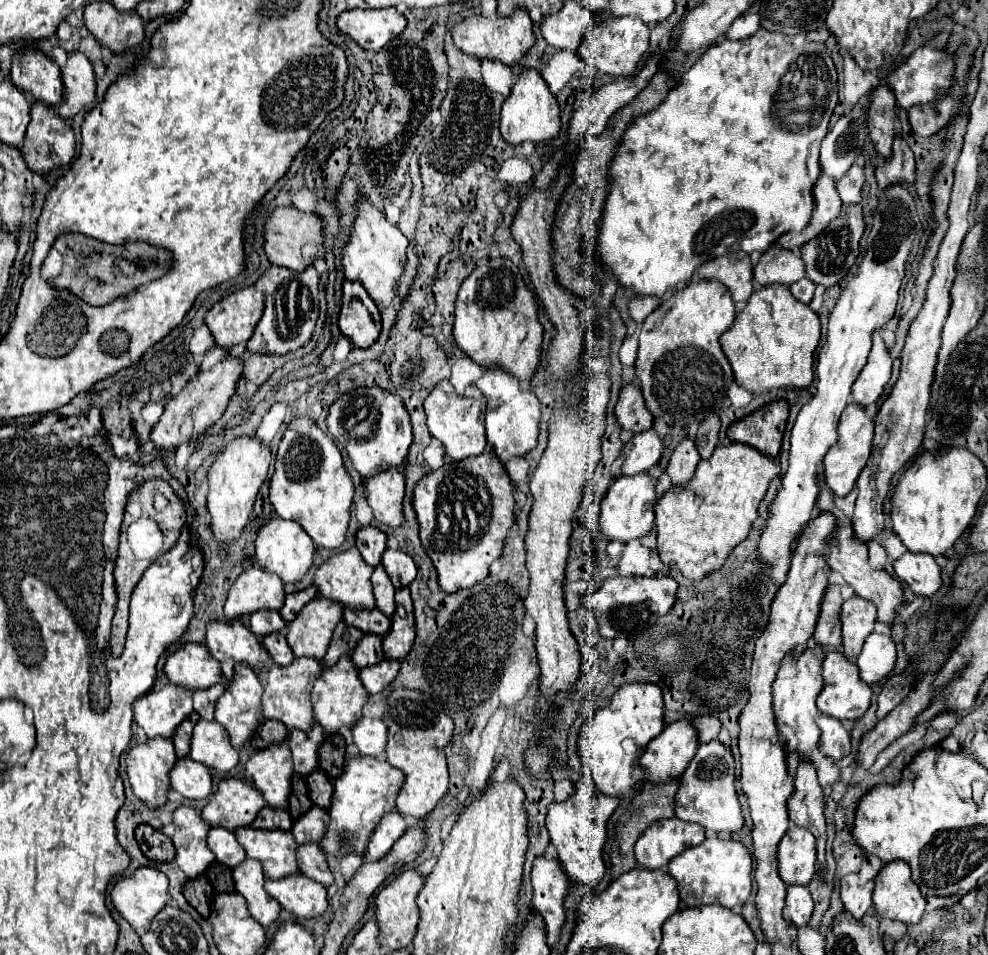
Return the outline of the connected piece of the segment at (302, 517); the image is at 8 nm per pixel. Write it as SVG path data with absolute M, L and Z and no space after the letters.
M308 417L294 419L288 425L288 429L286 429L286 433L278 445L274 475L270 479L270 501L276 509L276 513L282 519L296 521L312 537L316 547L338 549L346 541L352 499L354 499L354 485L352 485L350 475L344 469L340 449L334 445L334 441L322 429L316 427L316 423L312 419L308 419Z

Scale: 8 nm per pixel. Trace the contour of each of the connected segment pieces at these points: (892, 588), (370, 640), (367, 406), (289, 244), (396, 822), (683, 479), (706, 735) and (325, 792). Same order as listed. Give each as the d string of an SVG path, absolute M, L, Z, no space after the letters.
M824 479L820 481L820 495L818 495L818 501L816 501L816 507L818 511L824 511L824 513L834 513L836 519L838 519L838 529L834 533L834 539L832 539L832 551L828 553L828 565L832 571L840 573L844 577L844 581L856 591L858 597L862 599L868 599L876 605L878 609L878 621L884 623L884 625L892 625L896 621L896 609L900 605L906 603L904 599L904 591L902 591L902 585L890 577L886 571L874 571L870 565L868 565L868 549L866 545L862 545L860 541L854 539L854 531L852 531L852 525L850 525L850 519L834 507L834 493L828 489L828 485L824 483Z
M364 635L352 653L352 663L356 665L356 669L376 665L382 659L384 659L382 639L378 635Z
M378 387L354 389L348 395L338 397L330 407L326 425L336 441L348 451L354 469L364 479L370 479L384 469L400 467L412 445L410 417L402 399Z
M278 207L266 221L266 243L264 243L266 255L270 263L292 269L292 271L304 271L310 267L316 259L326 257L324 247L324 221L316 213L304 213L296 207Z
M390 811L388 815L384 815L382 821L378 823L378 827L374 829L372 837L370 837L368 857L370 857L372 861L382 859L382 857L392 849L392 845L404 835L406 827L408 827L408 825L406 825L404 817L402 817L398 811Z
M682 439L680 445L676 447L676 451L670 457L670 463L666 467L666 475L670 477L674 487L682 487L690 481L690 477L694 475L694 469L700 461L700 455L692 443L692 439Z
M704 715L704 717L696 717L694 719L694 727L698 729L698 737L700 737L700 743L708 743L712 739L718 737L720 729L722 729L722 721L714 715Z
M316 769L314 773L310 773L306 777L306 785L310 791L310 799L314 805L328 809L330 799L332 799L332 783L328 777L324 777L324 773L320 769Z

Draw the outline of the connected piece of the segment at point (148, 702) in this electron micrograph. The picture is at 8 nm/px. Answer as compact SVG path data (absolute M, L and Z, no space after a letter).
M172 683L164 685L162 689L146 693L134 705L134 719L136 719L138 727L142 727L146 731L148 739L156 739L156 737L172 739L180 721L184 721L184 717L188 717L190 713L192 713L192 693L188 689L180 689Z

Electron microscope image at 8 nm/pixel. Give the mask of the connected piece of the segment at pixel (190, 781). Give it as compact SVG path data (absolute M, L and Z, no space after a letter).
M190 757L178 759L170 771L172 789L188 799L206 799L212 793L212 777L206 765L192 761Z

